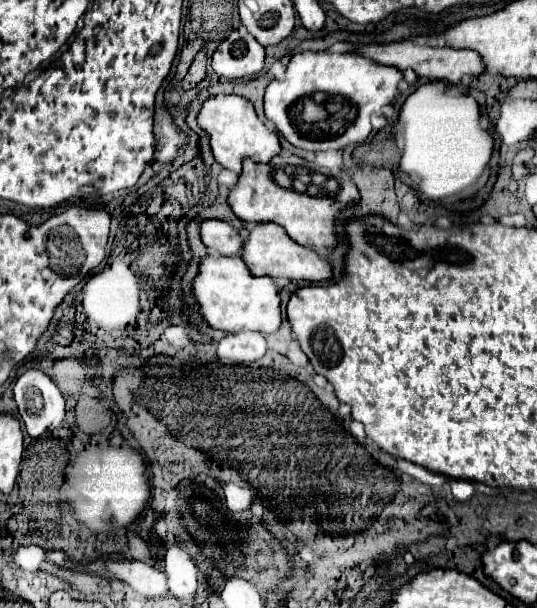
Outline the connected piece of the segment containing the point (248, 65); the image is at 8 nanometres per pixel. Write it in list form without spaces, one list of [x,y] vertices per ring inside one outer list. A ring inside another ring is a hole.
[[[244,29],[230,33],[212,55],[214,71],[224,79],[244,79],[254,77],[264,69],[266,49]]]

